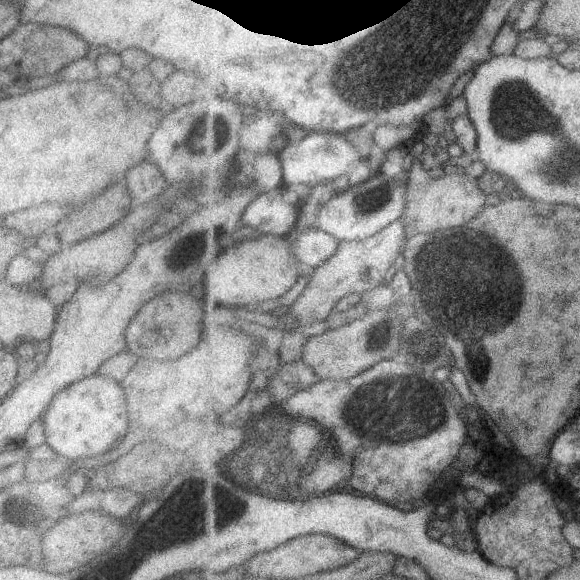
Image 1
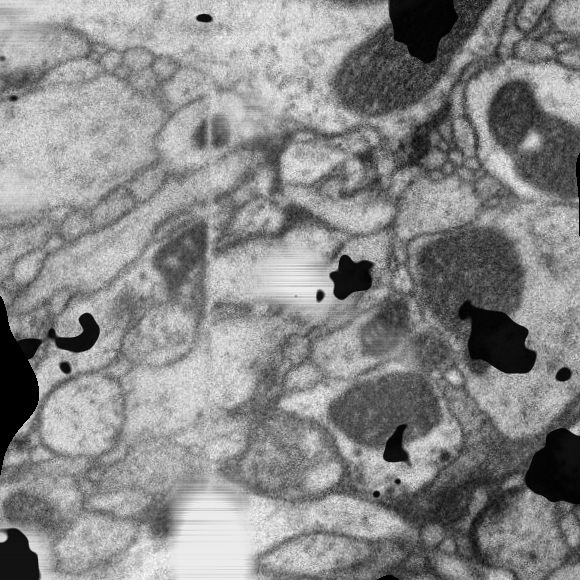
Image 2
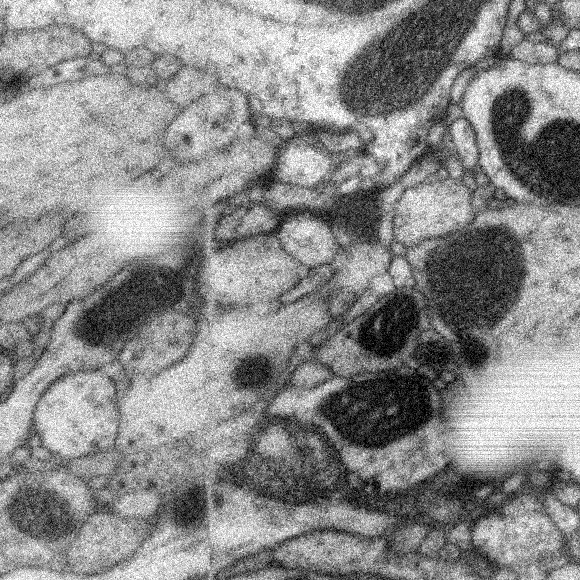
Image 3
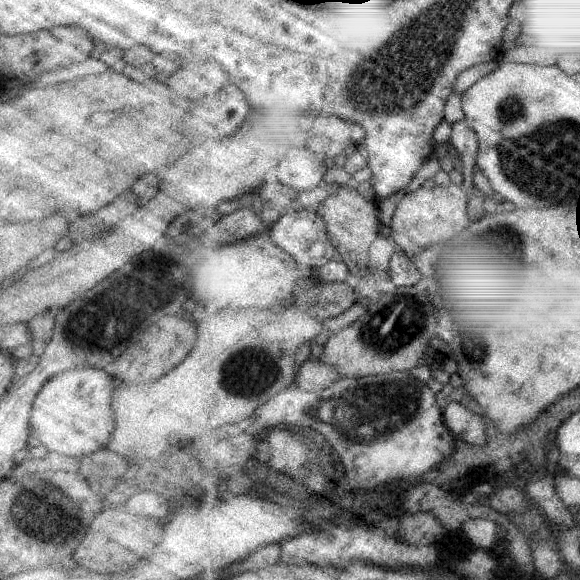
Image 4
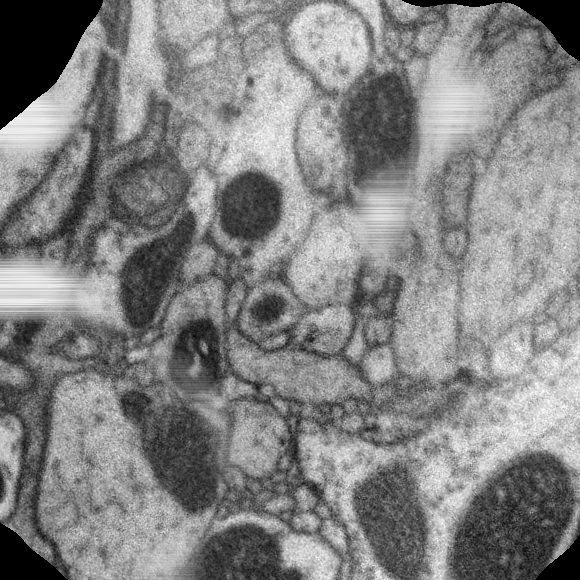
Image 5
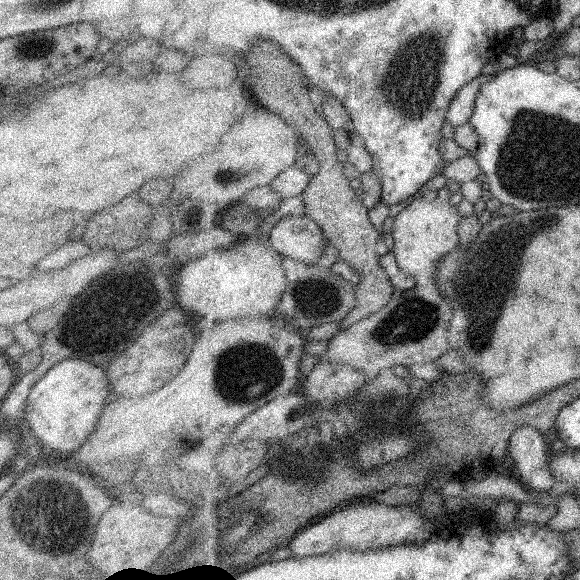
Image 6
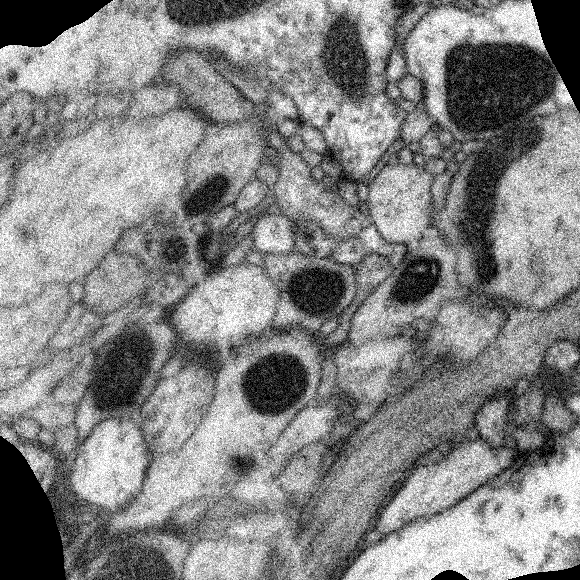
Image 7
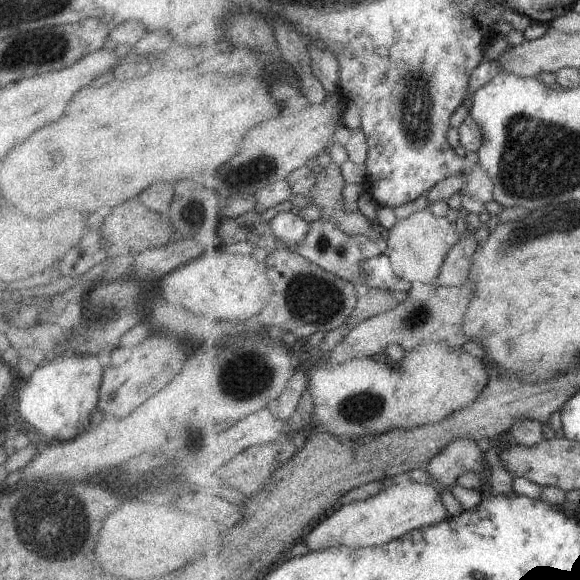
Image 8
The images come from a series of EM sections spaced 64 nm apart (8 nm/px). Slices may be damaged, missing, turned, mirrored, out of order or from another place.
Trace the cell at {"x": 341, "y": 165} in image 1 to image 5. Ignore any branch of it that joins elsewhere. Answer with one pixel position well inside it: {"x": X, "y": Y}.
{"x": 377, "y": 369}

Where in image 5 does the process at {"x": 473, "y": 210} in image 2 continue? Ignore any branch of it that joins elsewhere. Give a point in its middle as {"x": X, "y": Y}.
{"x": 258, "y": 436}

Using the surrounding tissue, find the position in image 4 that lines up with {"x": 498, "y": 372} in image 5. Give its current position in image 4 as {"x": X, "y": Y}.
{"x": 228, "y": 75}

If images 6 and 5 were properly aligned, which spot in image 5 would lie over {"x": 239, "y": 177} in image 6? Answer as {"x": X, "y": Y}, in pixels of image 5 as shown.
{"x": 411, "y": 318}

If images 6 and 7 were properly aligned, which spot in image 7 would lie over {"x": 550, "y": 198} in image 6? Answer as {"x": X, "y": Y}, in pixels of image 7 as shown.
{"x": 508, "y": 121}

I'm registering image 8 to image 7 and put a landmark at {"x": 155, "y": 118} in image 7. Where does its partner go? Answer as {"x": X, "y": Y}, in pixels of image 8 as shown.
{"x": 216, "y": 84}

